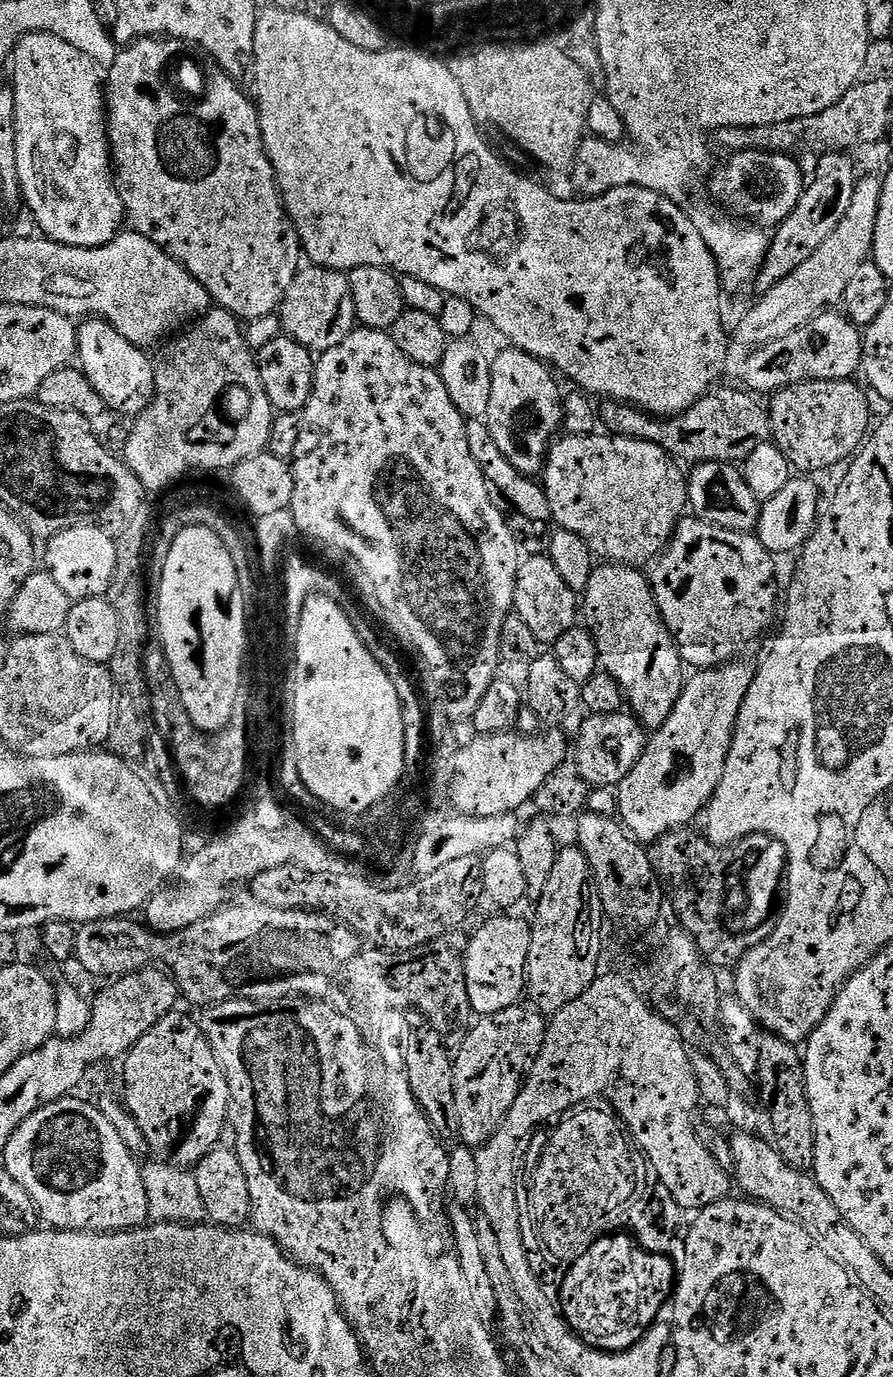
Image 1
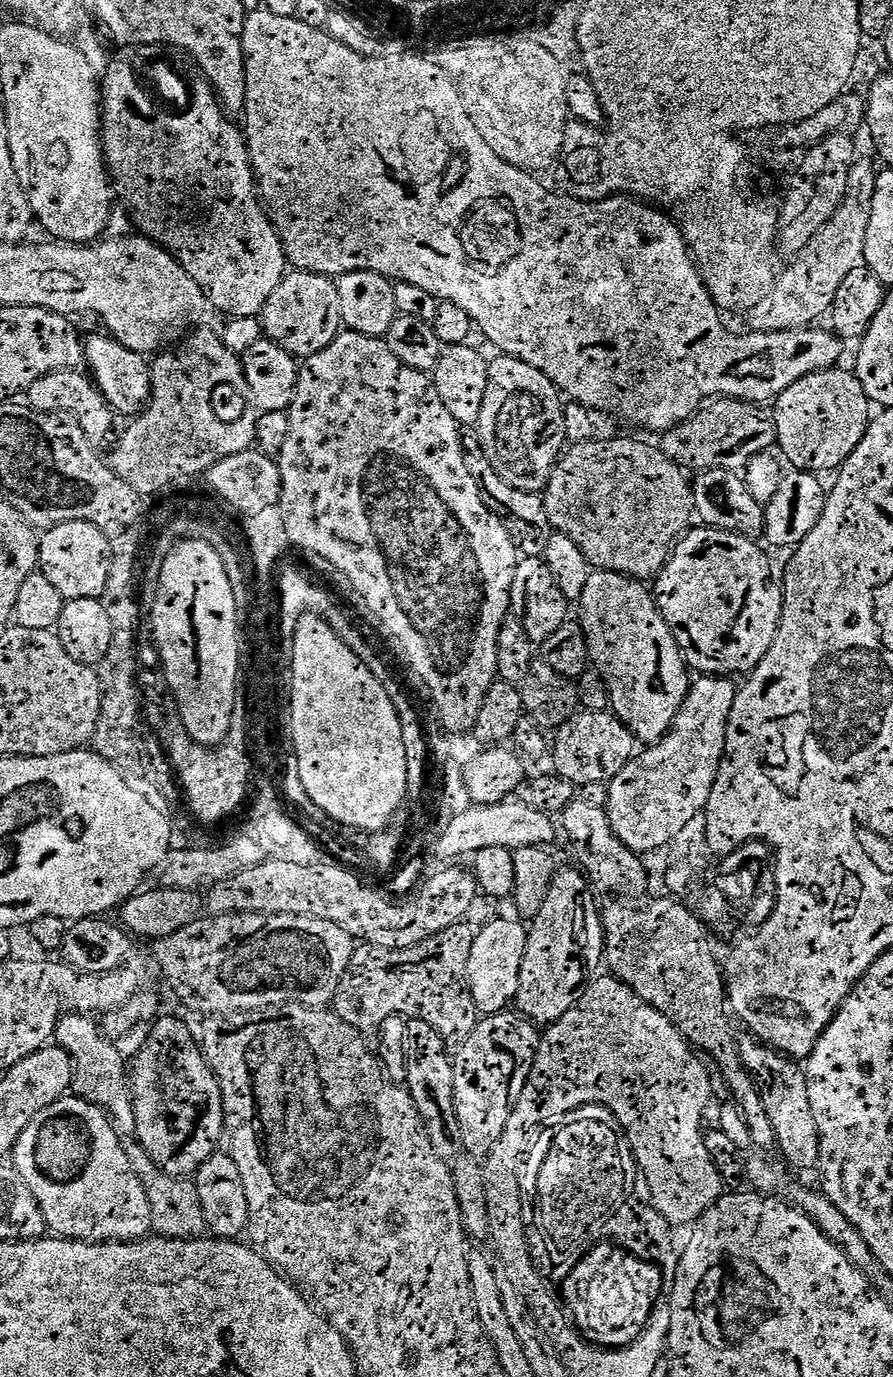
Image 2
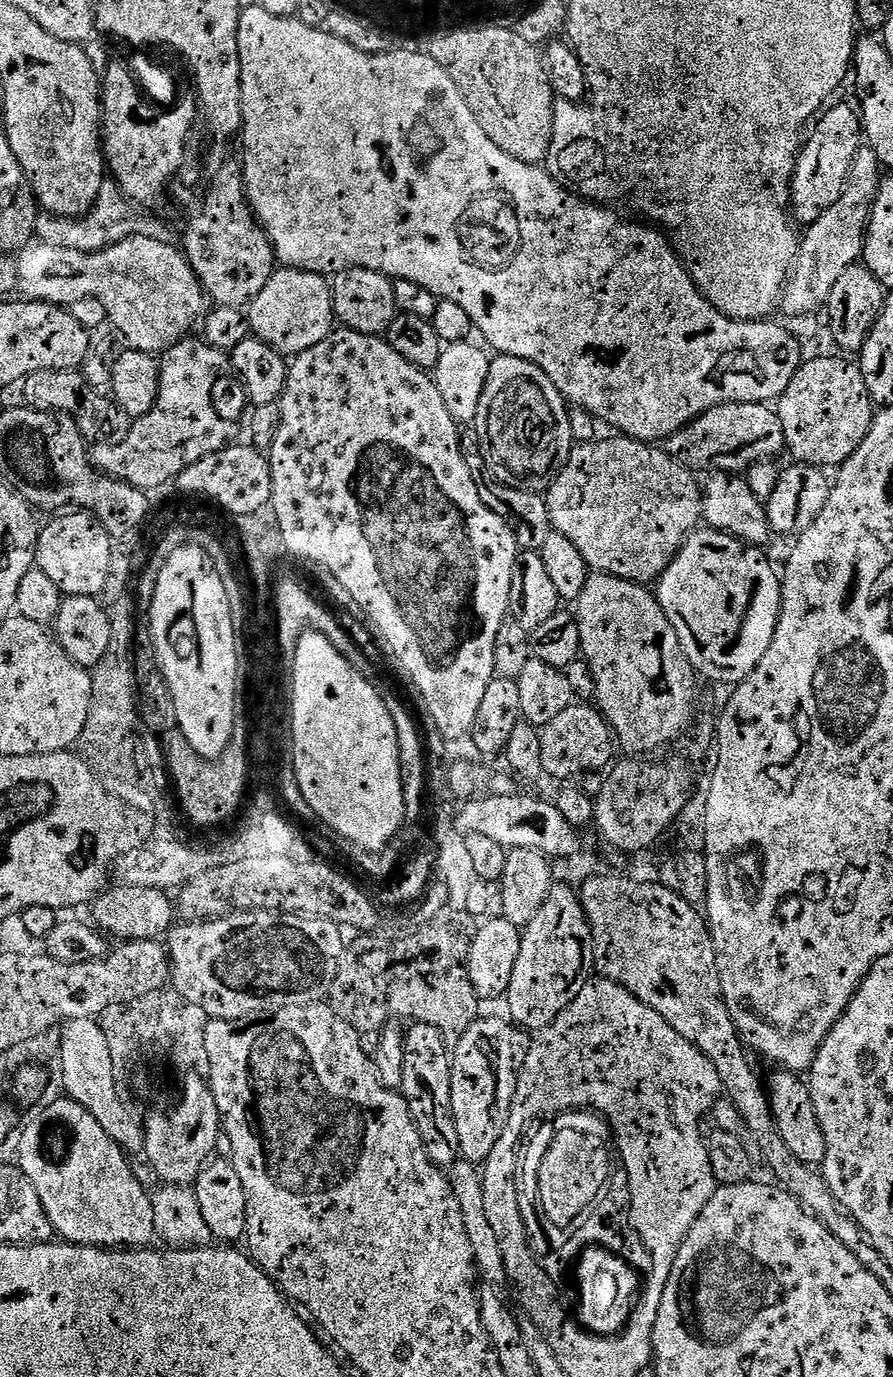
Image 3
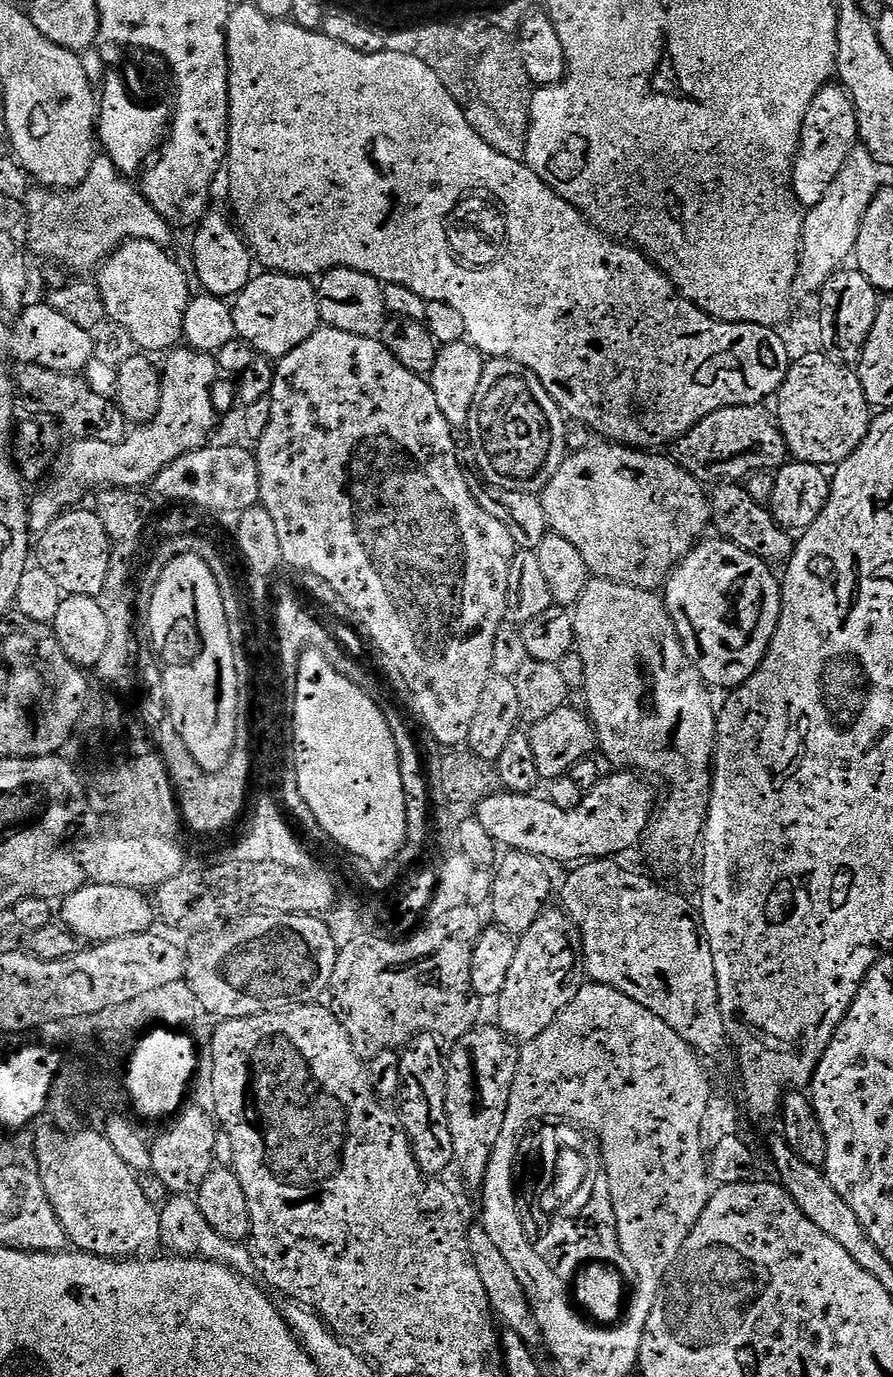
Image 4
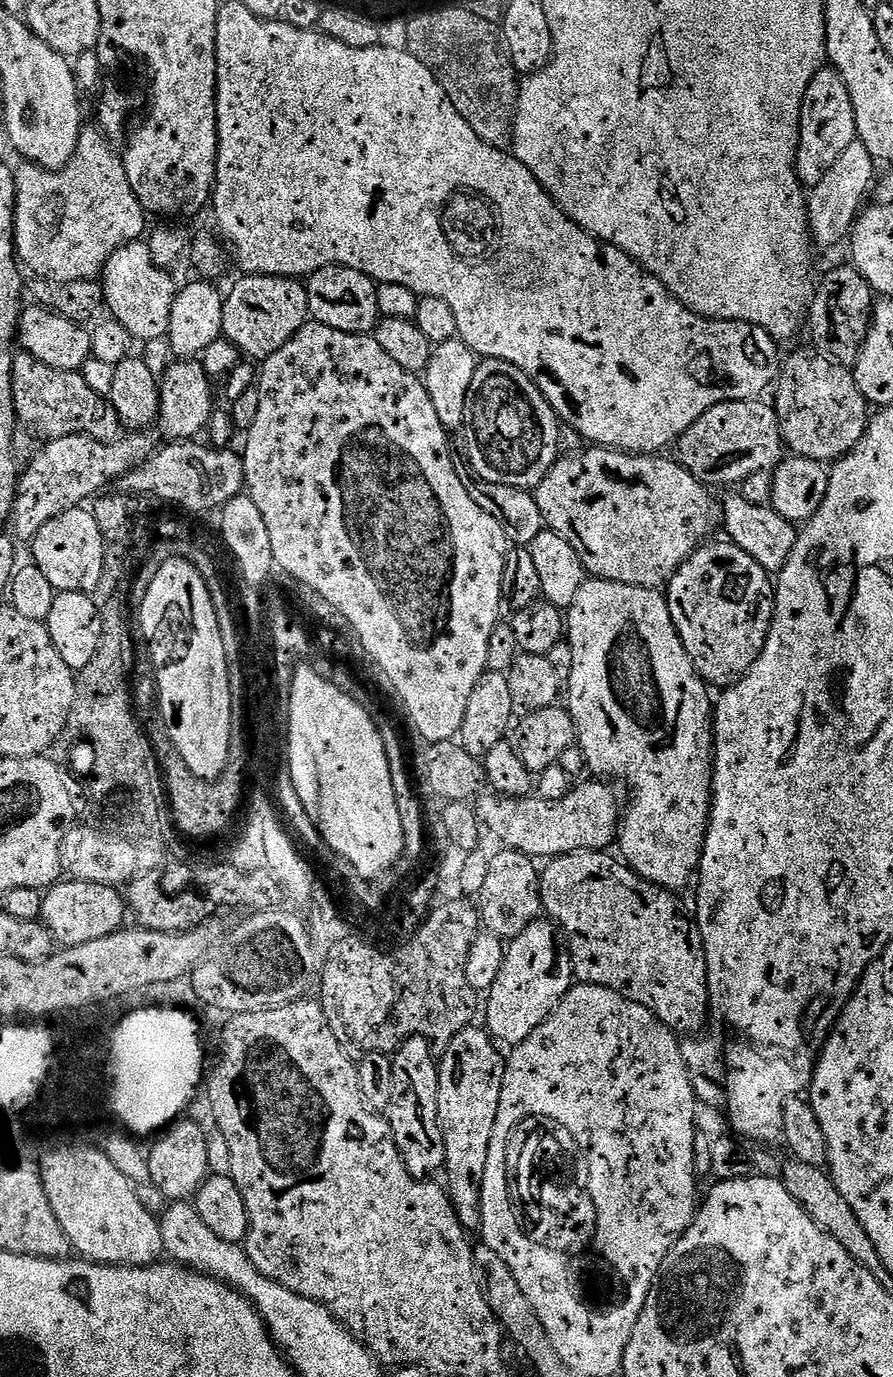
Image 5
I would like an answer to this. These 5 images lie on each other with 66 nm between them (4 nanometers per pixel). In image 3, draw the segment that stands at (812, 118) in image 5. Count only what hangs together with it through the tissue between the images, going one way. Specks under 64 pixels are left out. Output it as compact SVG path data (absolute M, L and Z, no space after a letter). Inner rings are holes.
M833 103L815 121L817 124L812 137L805 142L804 148L802 144L796 157L796 169L792 175L790 212L795 223L801 224L800 226L812 224L822 214L825 214L830 206L838 202L847 183L851 164L862 147L862 121L857 109L853 105L851 108L848 104L835 104Z

